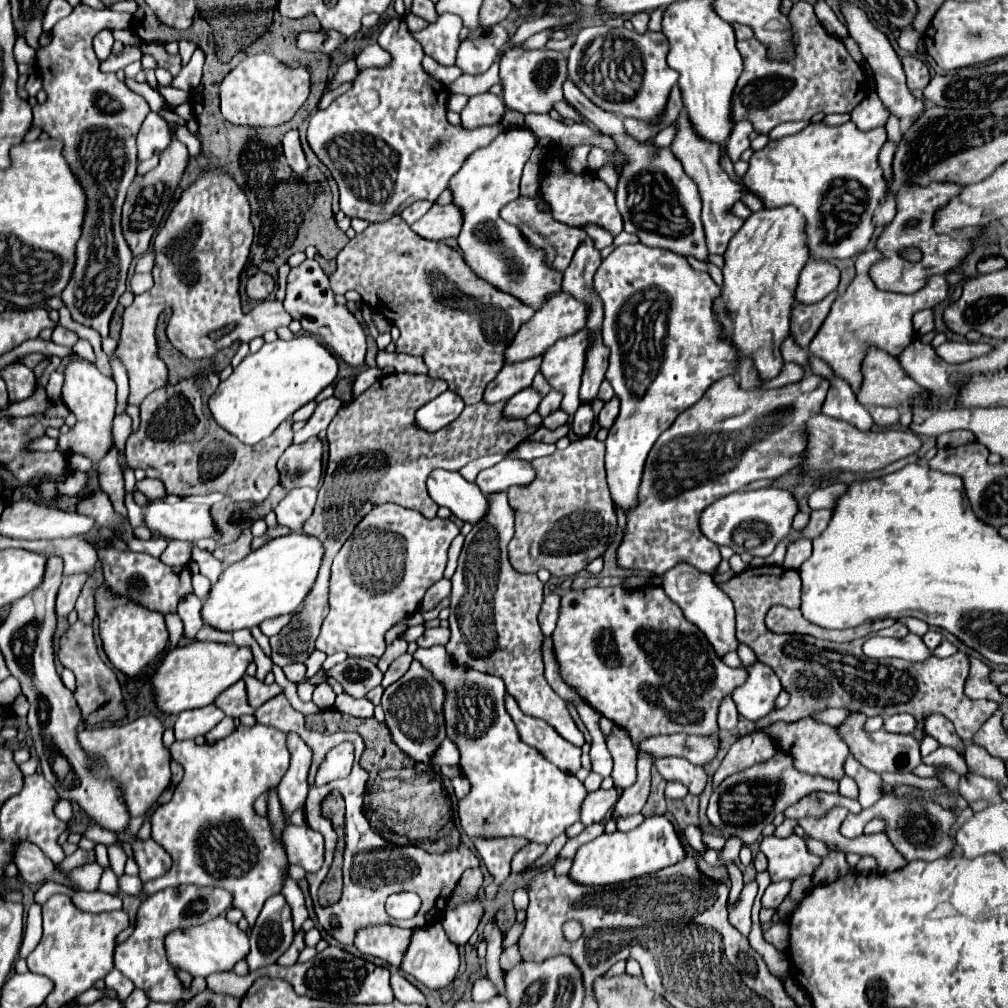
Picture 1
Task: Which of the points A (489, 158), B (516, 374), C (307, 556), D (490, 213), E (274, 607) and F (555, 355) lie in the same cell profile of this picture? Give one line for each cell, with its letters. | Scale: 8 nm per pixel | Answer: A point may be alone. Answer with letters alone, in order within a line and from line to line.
A D
B
C E
F

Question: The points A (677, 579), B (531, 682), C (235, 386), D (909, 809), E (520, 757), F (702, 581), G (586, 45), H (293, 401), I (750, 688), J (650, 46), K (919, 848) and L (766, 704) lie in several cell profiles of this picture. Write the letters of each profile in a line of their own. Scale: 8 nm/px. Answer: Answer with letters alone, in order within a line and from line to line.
A F
B
C H
D K
E
G J
I L

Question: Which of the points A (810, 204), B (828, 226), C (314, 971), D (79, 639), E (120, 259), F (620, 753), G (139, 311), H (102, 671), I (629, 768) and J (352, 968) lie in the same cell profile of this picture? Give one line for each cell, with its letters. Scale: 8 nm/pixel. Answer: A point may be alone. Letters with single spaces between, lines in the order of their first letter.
A B
C J
D H
E
F I
G

